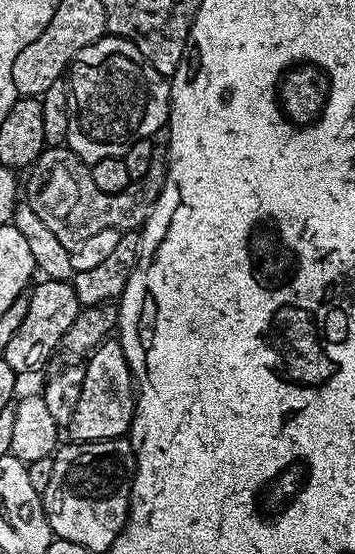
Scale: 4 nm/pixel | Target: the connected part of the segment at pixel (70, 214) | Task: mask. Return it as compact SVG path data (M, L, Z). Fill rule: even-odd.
M47 147L29 166L30 182L25 182L24 193L28 203L40 220L52 230L52 235L72 250L92 235L99 234L105 228L121 231L138 231L145 225L156 199L166 182L168 153L165 148L155 148L152 155L152 167L141 179L131 181L129 187L119 193L105 193L92 183L90 165L72 152L68 147Z

